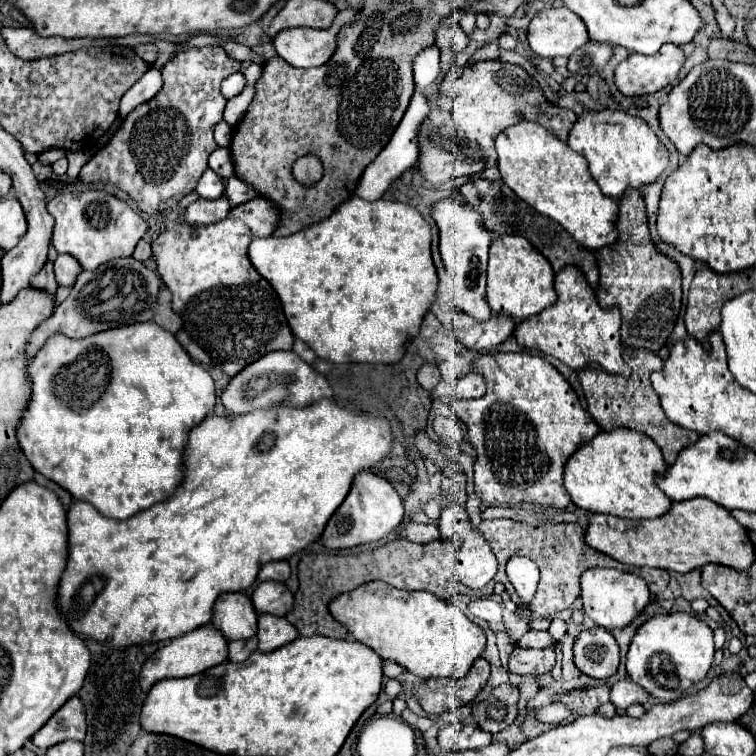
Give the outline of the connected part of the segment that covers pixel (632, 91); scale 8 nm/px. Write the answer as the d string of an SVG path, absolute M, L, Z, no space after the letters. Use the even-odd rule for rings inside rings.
M671 43L663 45L651 57L631 53L615 69L615 87L627 97L655 93L677 79L683 63L683 51Z

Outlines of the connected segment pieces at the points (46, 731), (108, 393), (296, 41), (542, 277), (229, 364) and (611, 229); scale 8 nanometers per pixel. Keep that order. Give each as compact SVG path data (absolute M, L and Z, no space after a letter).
M73 697L31 737L31 741L37 747L45 747L45 749L67 739L83 741L85 729L87 723L85 723L83 703L79 697Z
M153 321L147 323L135 323L127 327L115 327L111 331L101 331L99 335L83 337L83 339L67 339L67 335L55 333L53 339L45 343L45 347L39 349L35 359L29 365L31 373L31 383L33 383L33 393L29 407L23 415L23 421L17 427L17 439L19 445L33 465L35 471L43 473L47 479L55 481L63 489L67 489L75 499L79 501L89 501L95 505L105 517L115 517L115 519L129 519L131 515L165 501L167 497L173 495L175 487L185 479L185 467L183 467L183 453L187 447L187 437L189 431L199 425L215 407L215 385L211 375L197 363L191 361L191 357L185 353L185 349L177 343L175 335L165 331Z
M339 11L327 29L283 29L273 39L275 51L293 67L319 67L325 65L337 49L337 33L343 25L351 23L357 11Z
M501 235L491 241L489 269L487 269L487 303L493 315L511 315L515 321L523 321L539 311L551 307L557 301L553 289L551 263L519 235Z
M255 197L233 207L227 219L215 225L189 227L177 223L159 233L151 243L157 273L173 295L173 311L183 319L183 327L191 339L211 357L213 367L229 377L235 377L269 351L293 347L295 337L277 293L247 257L249 243L259 237L269 237L277 219L277 207L263 197Z
M521 121L507 127L495 141L501 181L527 201L535 211L557 221L589 251L611 245L617 239L617 201L605 197L587 169L587 161L569 149L539 123Z

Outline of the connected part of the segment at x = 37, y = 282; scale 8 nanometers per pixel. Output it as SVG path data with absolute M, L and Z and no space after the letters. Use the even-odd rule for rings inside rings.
M45 263L45 267L43 267L43 271L39 271L37 275L35 275L35 279L31 279L31 287L35 287L35 289L39 289L39 291L47 291L49 295L55 295L55 291L57 291L57 281L55 281L55 275L53 275L53 263Z

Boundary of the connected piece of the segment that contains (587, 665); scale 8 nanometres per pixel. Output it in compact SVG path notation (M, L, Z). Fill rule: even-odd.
M603 627L581 631L573 645L573 661L581 673L593 679L607 679L619 667L619 645Z

